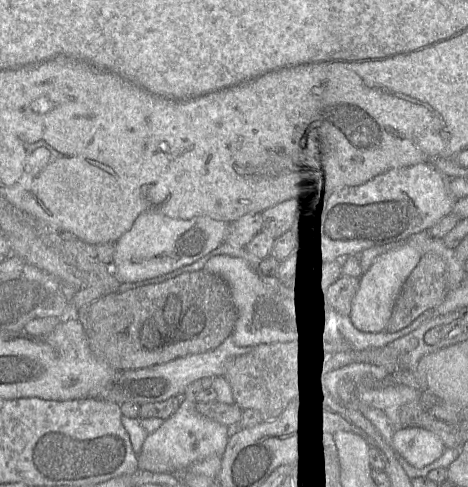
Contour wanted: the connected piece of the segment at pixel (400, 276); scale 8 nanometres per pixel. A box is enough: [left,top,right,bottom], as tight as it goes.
[350,242,421,331]

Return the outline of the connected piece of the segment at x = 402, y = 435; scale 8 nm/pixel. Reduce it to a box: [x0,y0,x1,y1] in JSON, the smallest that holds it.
[392,427,446,468]

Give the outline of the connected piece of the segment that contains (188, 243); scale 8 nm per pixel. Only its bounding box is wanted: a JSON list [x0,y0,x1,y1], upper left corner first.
[111,212,231,283]

